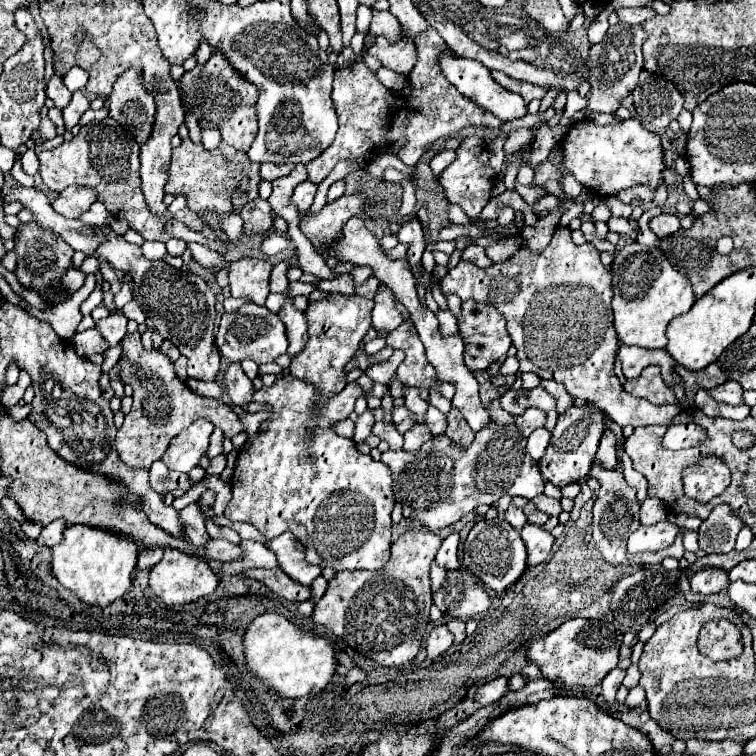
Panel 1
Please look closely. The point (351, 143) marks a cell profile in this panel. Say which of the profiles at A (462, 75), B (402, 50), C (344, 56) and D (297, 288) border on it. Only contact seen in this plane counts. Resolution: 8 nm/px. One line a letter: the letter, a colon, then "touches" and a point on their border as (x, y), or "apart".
A: touches (461, 92)
B: touches (416, 56)
C: touches (345, 66)
D: apart

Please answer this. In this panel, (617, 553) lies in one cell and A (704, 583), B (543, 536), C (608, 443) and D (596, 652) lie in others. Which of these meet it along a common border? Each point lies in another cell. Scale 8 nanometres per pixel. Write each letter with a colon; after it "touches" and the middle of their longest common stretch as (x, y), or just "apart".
A: apart
B: apart
C: touches (603, 466)
D: apart

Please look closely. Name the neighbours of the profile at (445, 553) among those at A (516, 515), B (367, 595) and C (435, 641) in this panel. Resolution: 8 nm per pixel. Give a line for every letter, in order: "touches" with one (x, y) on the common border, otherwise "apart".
A: apart
B: touches (438, 550)
C: apart

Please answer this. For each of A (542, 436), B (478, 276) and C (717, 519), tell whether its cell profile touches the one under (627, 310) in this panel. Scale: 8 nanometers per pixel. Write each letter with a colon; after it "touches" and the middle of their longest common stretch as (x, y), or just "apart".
A: apart
B: touches (611, 307)
C: apart

